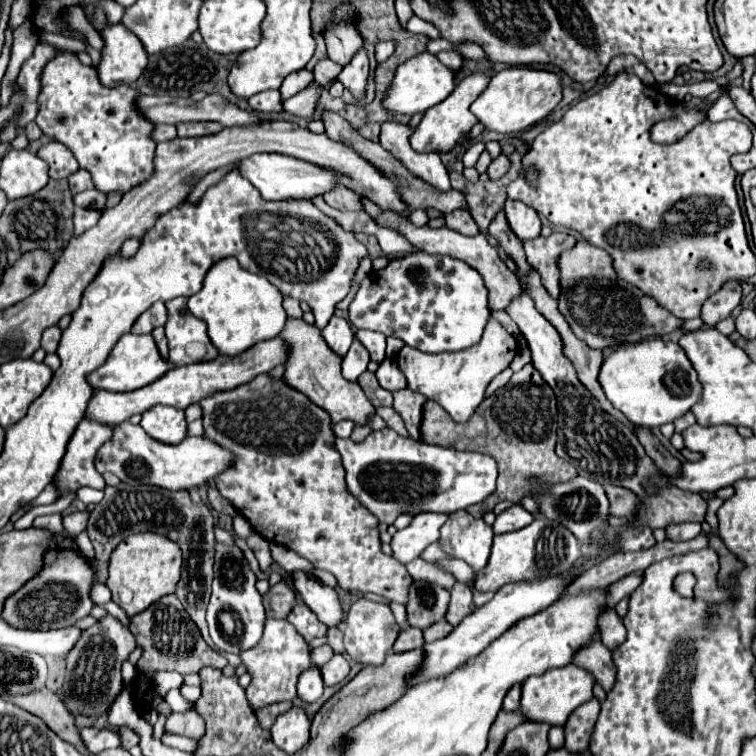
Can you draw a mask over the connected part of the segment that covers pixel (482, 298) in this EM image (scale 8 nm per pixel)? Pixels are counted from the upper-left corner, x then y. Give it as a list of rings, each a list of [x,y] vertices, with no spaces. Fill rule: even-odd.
[[[423,251],[393,259],[381,271],[371,271],[349,305],[349,321],[355,329],[371,329],[381,331],[383,335],[399,337],[409,347],[425,353],[461,351],[479,343],[489,317],[489,289],[485,287],[481,275],[473,267],[467,267],[465,261],[457,261],[447,255],[429,255]]]

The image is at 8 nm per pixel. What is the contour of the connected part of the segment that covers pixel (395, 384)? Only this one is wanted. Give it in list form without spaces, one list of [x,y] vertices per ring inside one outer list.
[[[389,357],[379,365],[379,369],[377,369],[375,375],[377,375],[377,379],[379,379],[379,385],[381,385],[383,389],[391,391],[391,393],[407,387],[405,377],[401,375],[399,367],[397,367],[397,365],[393,363],[393,359],[389,359]]]

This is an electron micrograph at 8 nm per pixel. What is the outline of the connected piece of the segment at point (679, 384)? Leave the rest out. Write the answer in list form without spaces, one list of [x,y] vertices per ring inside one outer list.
[[[645,339],[641,343],[621,345],[605,357],[599,383],[613,403],[631,423],[641,427],[661,427],[683,417],[699,399],[701,383],[685,351],[667,339]]]

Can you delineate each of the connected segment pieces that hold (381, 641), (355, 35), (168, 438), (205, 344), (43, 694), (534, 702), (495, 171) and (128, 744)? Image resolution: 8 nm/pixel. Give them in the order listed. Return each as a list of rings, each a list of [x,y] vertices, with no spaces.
[[[357,599],[349,613],[347,613],[347,629],[345,629],[345,651],[351,655],[353,661],[363,663],[363,665],[381,665],[391,651],[397,635],[399,635],[399,625],[389,609],[389,605],[383,603],[373,603],[367,599]]]
[[[341,3],[335,7],[331,21],[323,29],[323,39],[327,45],[327,55],[345,65],[355,55],[355,51],[363,45],[363,37],[359,33],[359,13],[353,3]]]
[[[153,407],[153,411],[145,411],[141,427],[153,439],[169,445],[177,445],[187,437],[185,411],[173,407]]]
[[[187,297],[165,301],[167,323],[165,333],[169,339],[169,361],[177,367],[215,359],[219,351],[213,347],[205,321],[197,319],[187,309]]]
[[[45,689],[45,691],[35,691],[33,695],[17,695],[17,697],[5,695],[5,699],[9,699],[13,705],[43,719],[49,729],[53,729],[61,739],[73,743],[77,747],[77,751],[81,751],[83,755],[91,755],[79,735],[79,729],[75,725],[73,715],[69,715],[69,711],[61,703],[57,693]]]
[[[559,667],[553,671],[547,671],[543,675],[531,675],[523,681],[523,691],[521,691],[521,703],[519,703],[519,713],[527,721],[539,721],[539,723],[549,723],[551,726],[564,726],[567,717],[585,701],[593,697],[593,683],[595,677],[585,673],[581,667]]]
[[[499,155],[499,157],[489,165],[487,173],[489,173],[491,179],[499,179],[499,177],[503,177],[503,175],[509,171],[509,167],[511,167],[509,157],[507,157],[507,155]]]
[[[113,727],[113,729],[121,733],[121,741],[123,741],[123,747],[125,747],[125,749],[131,749],[133,745],[137,745],[137,743],[139,743],[137,735],[135,735],[133,731],[129,731],[127,727]]]

